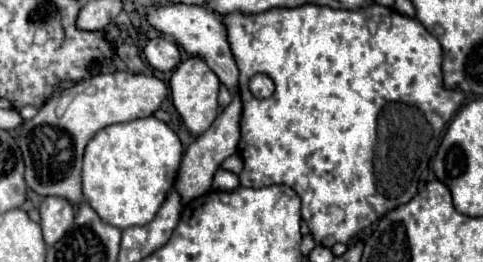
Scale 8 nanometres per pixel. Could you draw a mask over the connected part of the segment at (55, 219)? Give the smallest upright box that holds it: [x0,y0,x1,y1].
[40,196,74,246]

